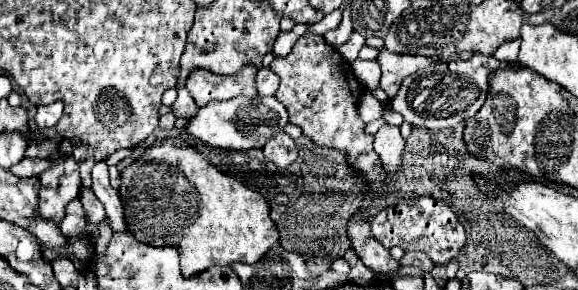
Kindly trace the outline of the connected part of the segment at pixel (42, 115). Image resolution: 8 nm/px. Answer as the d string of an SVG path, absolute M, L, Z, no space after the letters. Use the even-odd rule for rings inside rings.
M49 103L49 105L39 105L35 113L35 123L39 129L49 129L55 127L59 117L63 113L63 103Z

